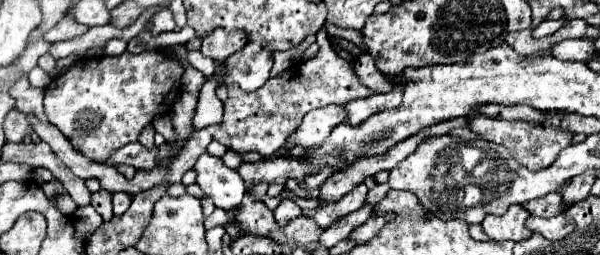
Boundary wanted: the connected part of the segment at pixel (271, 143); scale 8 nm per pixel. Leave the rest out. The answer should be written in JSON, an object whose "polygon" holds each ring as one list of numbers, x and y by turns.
{"polygon":[[326,42,314,58,296,62,296,66,268,78,268,82,256,92,242,92,236,84,230,84,224,122,214,134,214,140,239,154,258,152,262,158,272,156,284,146,284,140,300,126,302,118,310,110,324,108,328,104,344,106,352,100,368,98,370,94,372,90,356,78,354,60,340,58,332,44]]}

